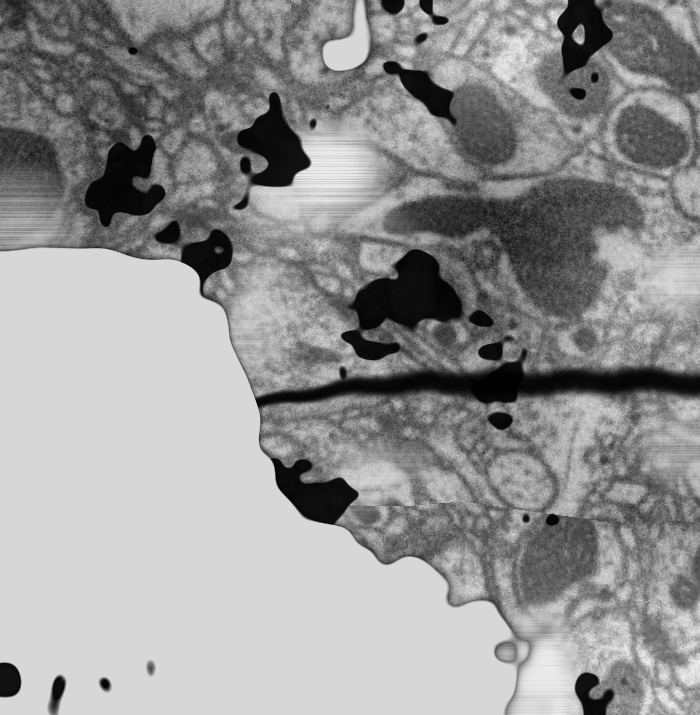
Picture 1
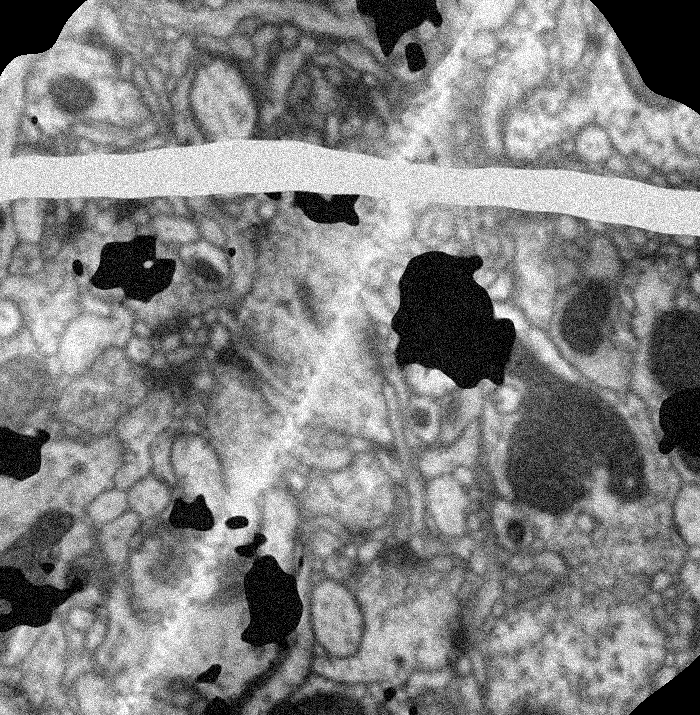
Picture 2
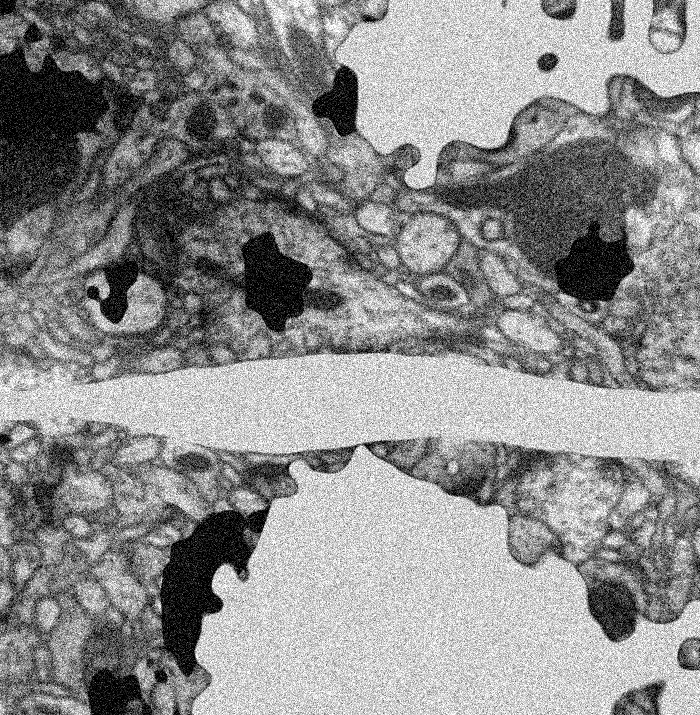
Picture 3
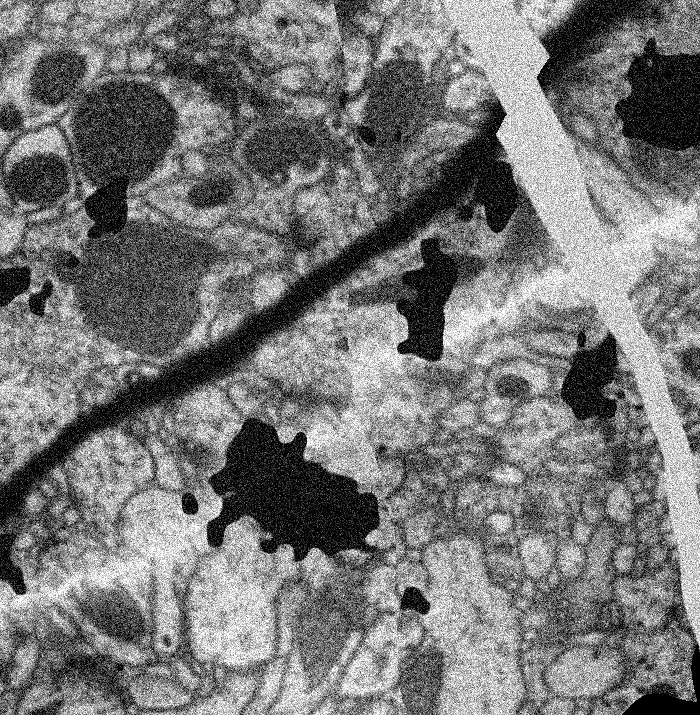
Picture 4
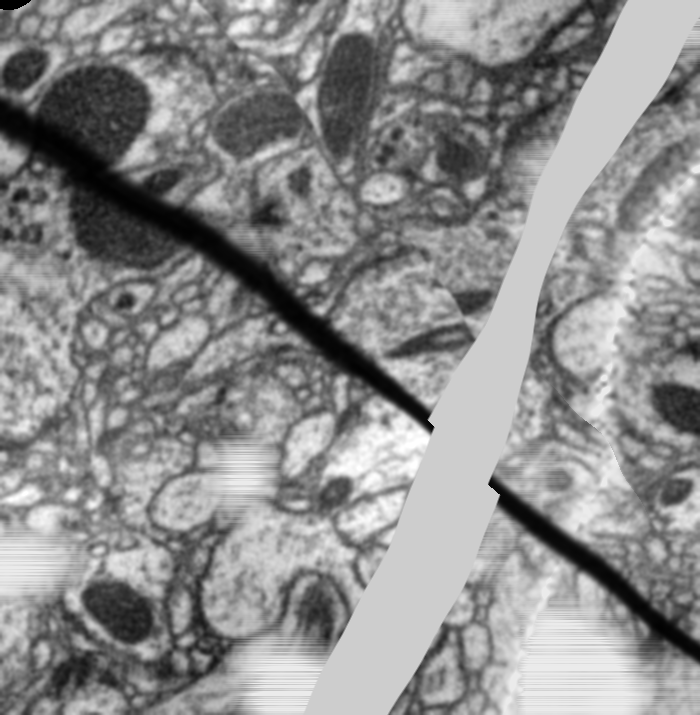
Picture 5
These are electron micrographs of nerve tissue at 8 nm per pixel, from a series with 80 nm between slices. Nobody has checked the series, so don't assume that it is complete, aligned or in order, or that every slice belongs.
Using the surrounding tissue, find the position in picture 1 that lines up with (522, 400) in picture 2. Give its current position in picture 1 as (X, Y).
(497, 244)

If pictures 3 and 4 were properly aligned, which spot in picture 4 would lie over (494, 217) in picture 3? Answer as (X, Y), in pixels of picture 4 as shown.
(217, 280)

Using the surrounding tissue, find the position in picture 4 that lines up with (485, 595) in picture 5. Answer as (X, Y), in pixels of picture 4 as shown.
(417, 536)

